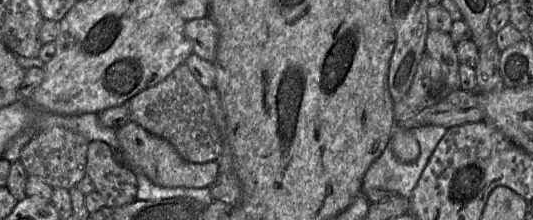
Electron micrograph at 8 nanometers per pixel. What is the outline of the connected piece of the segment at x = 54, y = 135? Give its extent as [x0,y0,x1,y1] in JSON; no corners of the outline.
[19,126,89,189]

